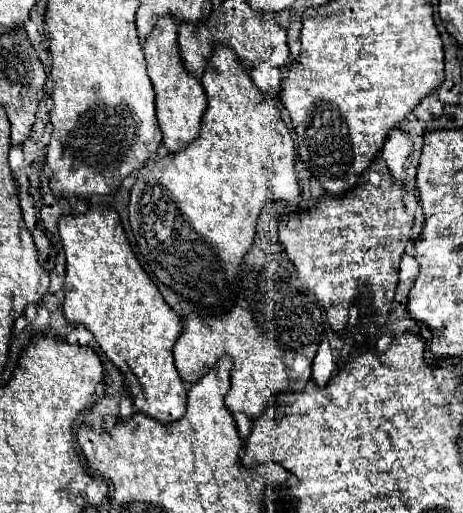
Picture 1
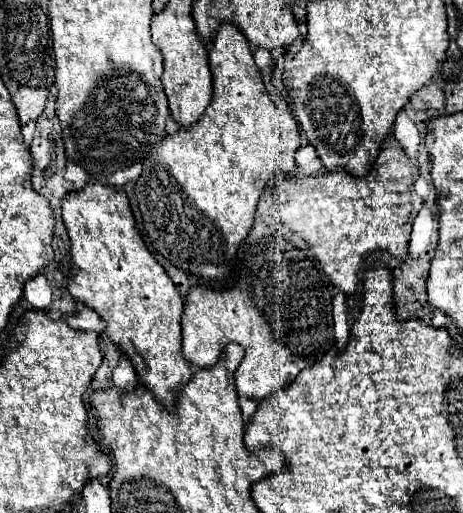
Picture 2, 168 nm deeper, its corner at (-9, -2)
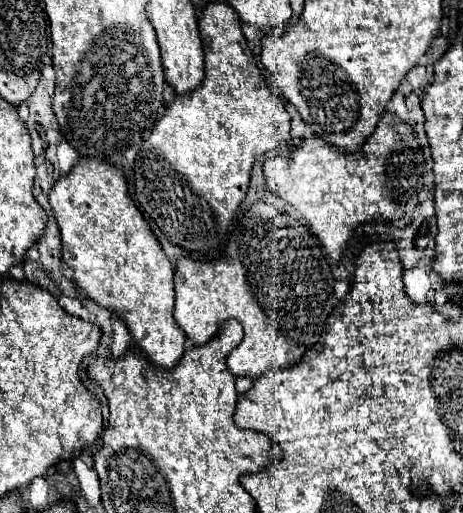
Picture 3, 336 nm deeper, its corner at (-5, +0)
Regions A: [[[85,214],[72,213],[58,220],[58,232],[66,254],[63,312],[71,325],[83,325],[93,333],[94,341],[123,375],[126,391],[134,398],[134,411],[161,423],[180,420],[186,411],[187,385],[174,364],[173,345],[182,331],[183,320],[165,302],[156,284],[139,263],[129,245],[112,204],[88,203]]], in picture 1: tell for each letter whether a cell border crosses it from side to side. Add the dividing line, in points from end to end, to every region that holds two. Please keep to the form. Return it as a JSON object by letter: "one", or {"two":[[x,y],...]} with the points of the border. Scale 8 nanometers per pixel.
{"A":"one"}

